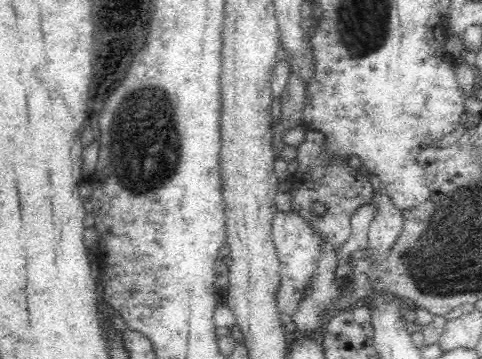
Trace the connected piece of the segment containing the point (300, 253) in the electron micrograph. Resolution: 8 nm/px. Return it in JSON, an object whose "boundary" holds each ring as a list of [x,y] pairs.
{"boundary":[[[294,210],[274,212],[274,220],[272,220],[272,242],[276,248],[278,255],[278,263],[280,263],[280,286],[276,292],[276,305],[279,310],[292,317],[292,314],[298,310],[298,304],[304,296],[308,282],[314,276],[316,270],[316,258],[321,254],[320,235],[312,232],[312,227],[304,221],[300,213]]]}

